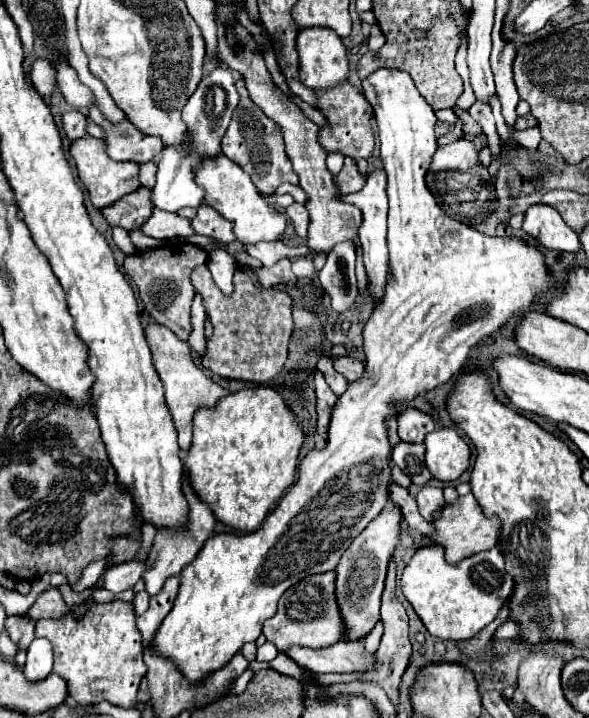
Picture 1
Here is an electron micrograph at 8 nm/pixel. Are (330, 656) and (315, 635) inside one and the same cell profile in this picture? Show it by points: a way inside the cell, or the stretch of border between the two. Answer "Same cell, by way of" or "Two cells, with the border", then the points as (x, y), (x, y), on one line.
Two cells, with the border (284, 652), (294, 646), (314, 650), (324, 649), (329, 647), (329, 645), (333, 645), (333, 643), (349, 640)

